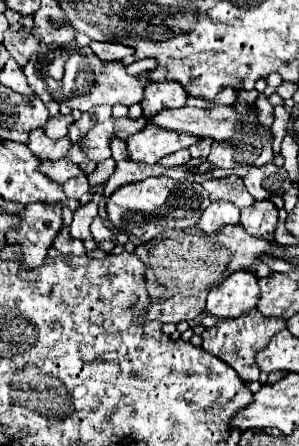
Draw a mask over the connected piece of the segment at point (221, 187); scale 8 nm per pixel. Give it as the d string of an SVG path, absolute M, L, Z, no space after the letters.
M232 175L232 177L224 177L224 179L212 179L212 181L204 181L202 187L208 191L210 199L228 199L230 203L234 203L236 207L250 207L254 203L254 199L250 197L250 193L244 191L242 179Z

